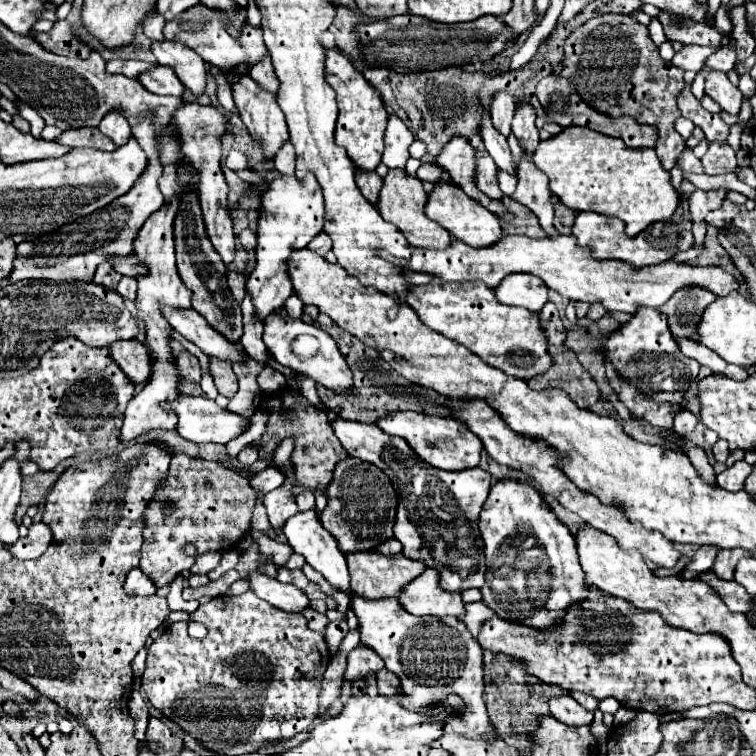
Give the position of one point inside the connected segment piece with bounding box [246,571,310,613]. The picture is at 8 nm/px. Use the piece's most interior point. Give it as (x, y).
(287, 597)

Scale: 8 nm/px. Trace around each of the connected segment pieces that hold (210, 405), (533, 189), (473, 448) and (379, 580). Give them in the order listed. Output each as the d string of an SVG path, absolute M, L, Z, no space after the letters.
M178 395L174 401L164 401L162 409L166 411L174 411L178 415L178 435L190 443L222 443L226 445L228 441L236 439L238 435L242 435L248 429L248 419L236 417L234 413L230 413L228 409L220 409L214 401L204 399L204 397L188 397L188 395Z
M526 153L518 163L518 187L512 199L528 207L540 219L542 229L550 237L558 235L556 229L552 227L554 205L552 205L552 193L548 189L548 177L532 163L532 159Z
M396 411L380 417L376 425L390 435L398 435L406 440L414 453L420 459L426 459L430 465L442 469L442 471L462 471L476 467L480 461L482 453L482 441L466 429L466 425L458 423L456 419L448 417L436 417L436 415L426 415L426 413L416 413L416 411Z
M378 551L348 553L346 561L348 561L348 569L350 569L354 593L358 593L358 597L370 597L370 599L398 597L398 589L402 589L402 585L406 581L412 581L414 577L418 577L418 573L422 573L422 569L426 567L420 561L410 561L402 553L386 557L386 555L378 553Z

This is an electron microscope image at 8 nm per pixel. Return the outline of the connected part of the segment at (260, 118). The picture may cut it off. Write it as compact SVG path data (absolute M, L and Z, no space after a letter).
M250 75L238 79L238 85L234 85L232 95L234 95L234 101L236 101L238 109L240 109L240 117L242 117L244 125L246 125L250 137L260 143L260 147L262 147L262 151L264 151L264 157L266 157L268 161L272 161L274 155L278 153L278 149L290 139L284 113L282 113L282 109L280 109L278 103L276 103L276 95L264 91Z

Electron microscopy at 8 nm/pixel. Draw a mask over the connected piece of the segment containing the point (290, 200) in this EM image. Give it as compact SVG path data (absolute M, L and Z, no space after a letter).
M312 173L302 181L296 177L276 177L262 193L260 217L258 217L258 247L256 269L250 273L246 289L252 295L256 315L264 319L268 313L278 311L292 295L292 281L288 275L290 253L304 249L324 227L324 201L322 191Z

